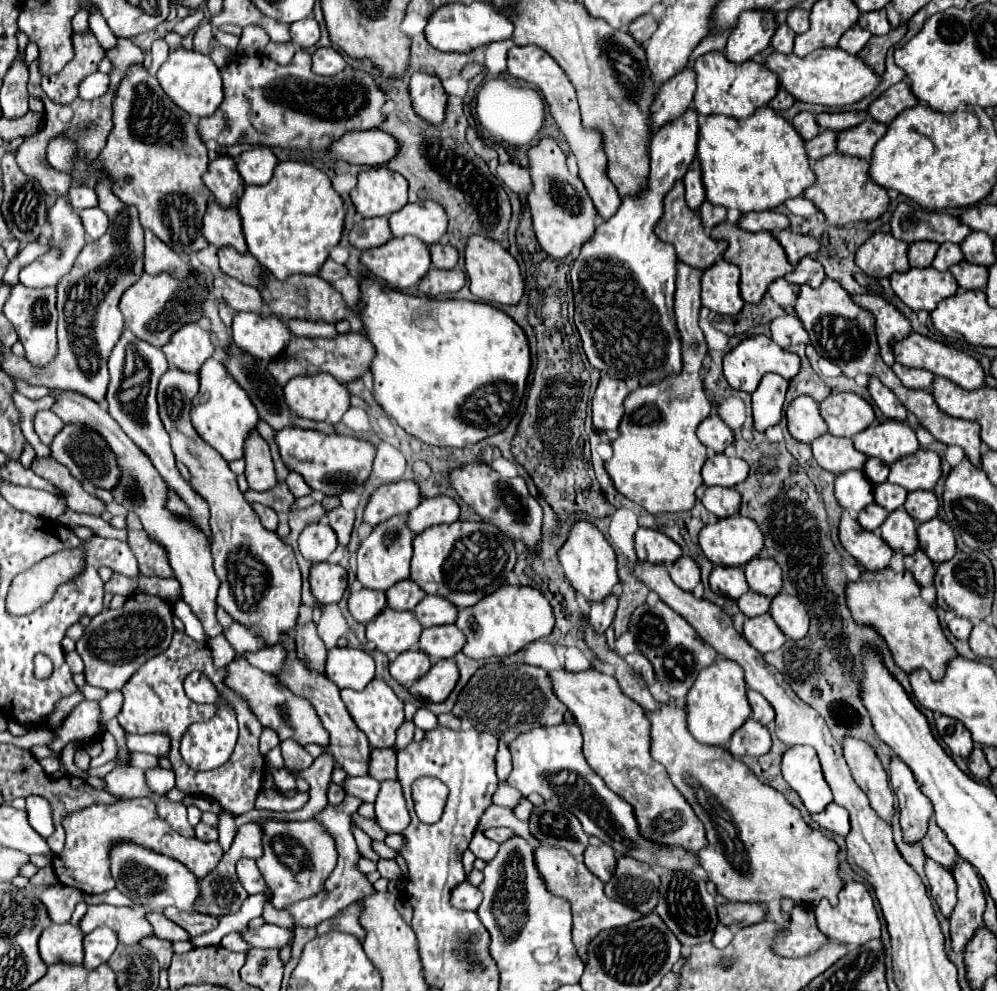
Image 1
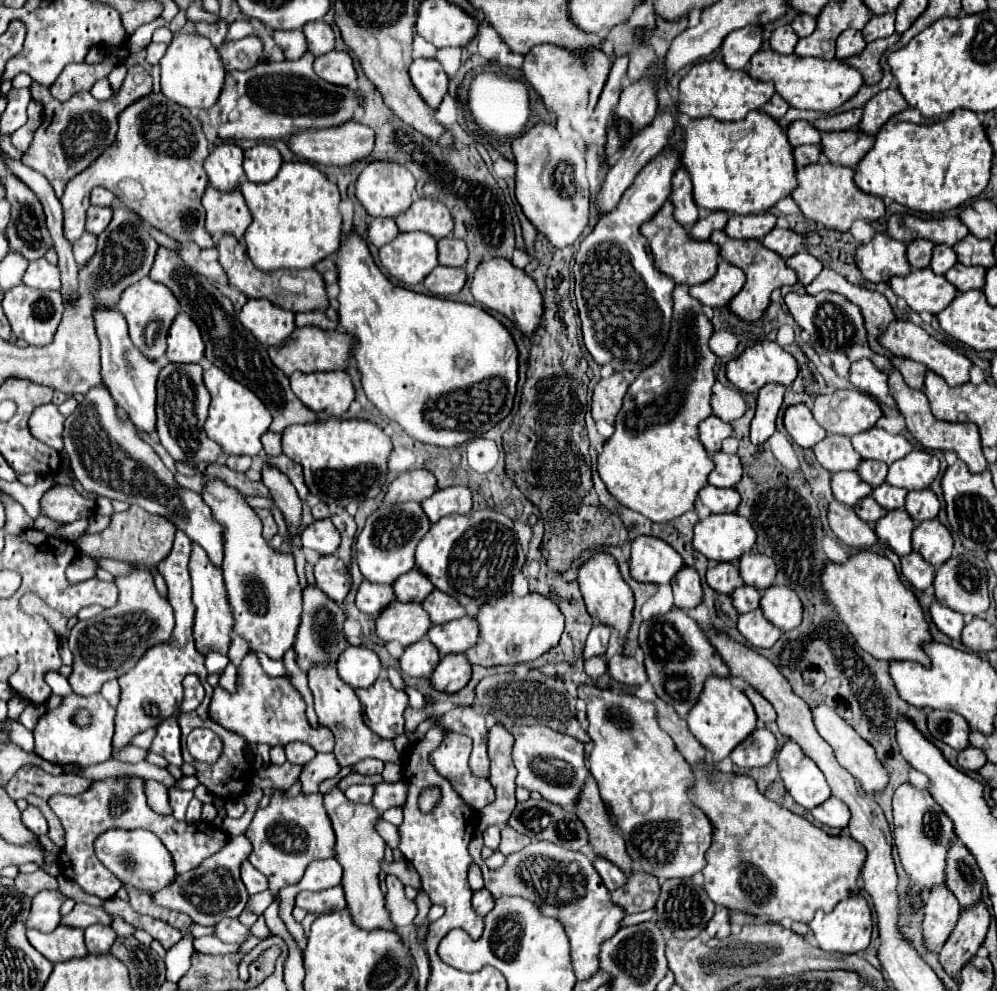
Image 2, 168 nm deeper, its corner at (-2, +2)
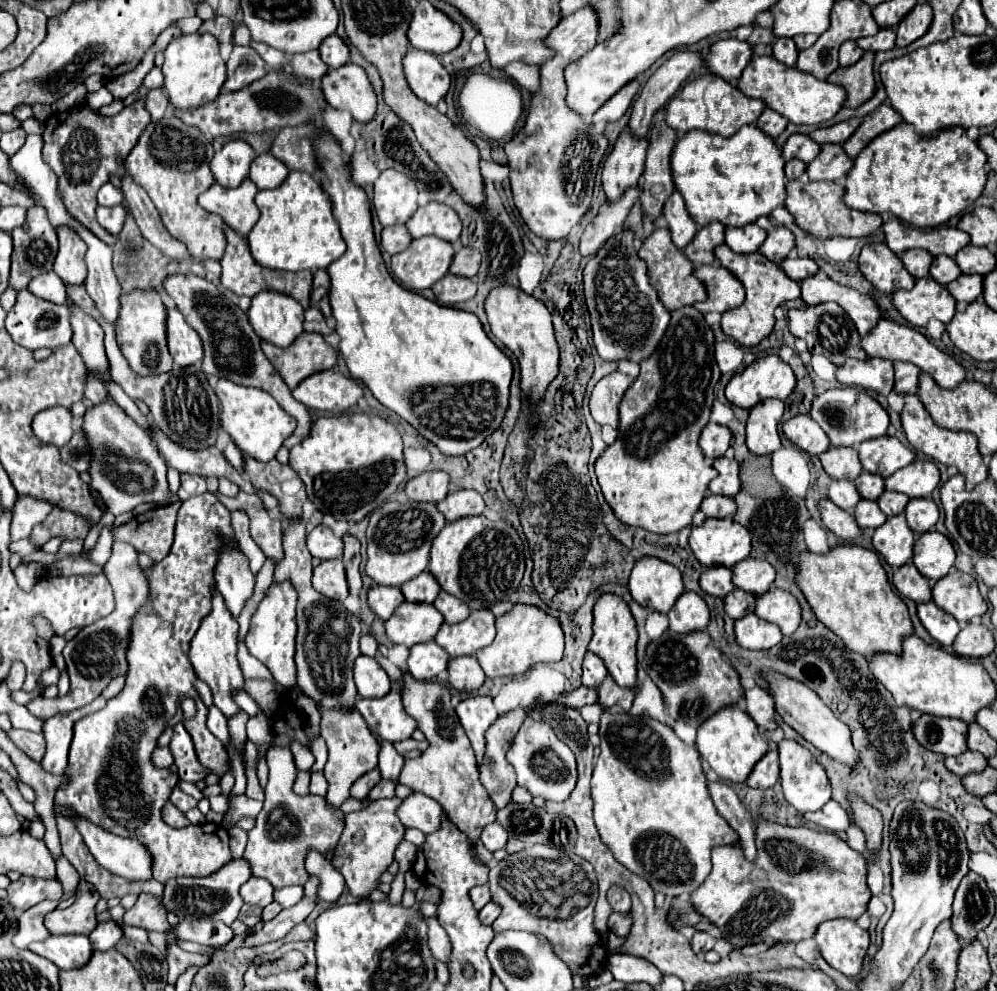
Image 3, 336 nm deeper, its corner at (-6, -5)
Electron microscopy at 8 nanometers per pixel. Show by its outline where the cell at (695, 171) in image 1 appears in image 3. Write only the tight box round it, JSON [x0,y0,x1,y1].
[663,191,697,249]

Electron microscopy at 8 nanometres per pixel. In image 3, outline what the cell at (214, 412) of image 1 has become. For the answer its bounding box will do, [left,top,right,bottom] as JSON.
[215,379,295,461]

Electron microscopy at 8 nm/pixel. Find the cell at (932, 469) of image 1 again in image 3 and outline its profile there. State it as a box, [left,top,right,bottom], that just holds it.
[885,459,939,497]

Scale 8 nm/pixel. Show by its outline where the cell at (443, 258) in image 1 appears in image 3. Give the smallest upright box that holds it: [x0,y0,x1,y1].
[449,247,481,277]

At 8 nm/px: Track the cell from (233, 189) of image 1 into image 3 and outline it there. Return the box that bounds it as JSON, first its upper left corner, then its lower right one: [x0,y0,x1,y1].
[211,141,255,187]

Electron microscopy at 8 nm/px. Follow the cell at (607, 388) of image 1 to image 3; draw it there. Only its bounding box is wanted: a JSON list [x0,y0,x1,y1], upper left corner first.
[589,371,633,427]

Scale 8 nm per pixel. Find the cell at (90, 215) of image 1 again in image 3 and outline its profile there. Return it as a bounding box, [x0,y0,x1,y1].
[97,205,125,235]

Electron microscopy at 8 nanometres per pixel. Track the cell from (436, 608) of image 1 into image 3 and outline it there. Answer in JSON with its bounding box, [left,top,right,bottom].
[433,591,469,625]

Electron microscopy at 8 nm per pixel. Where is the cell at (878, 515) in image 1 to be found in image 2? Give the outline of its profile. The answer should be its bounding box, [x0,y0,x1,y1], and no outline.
[855,496,887,524]

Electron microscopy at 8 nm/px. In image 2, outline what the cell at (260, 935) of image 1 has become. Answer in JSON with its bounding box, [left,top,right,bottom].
[213,918,251,942]

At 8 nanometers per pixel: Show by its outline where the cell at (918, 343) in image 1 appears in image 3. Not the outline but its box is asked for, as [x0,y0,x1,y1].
[863,319,967,389]

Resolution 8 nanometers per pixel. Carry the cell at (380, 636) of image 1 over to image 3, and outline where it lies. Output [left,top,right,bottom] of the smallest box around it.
[385,603,443,647]

